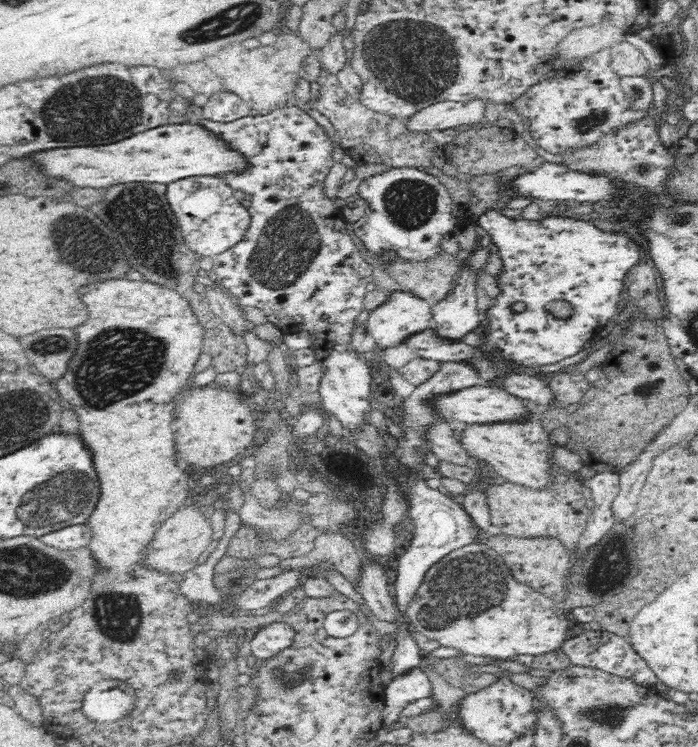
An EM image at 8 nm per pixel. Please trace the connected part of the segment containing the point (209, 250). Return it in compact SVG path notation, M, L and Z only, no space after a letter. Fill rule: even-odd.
M196 176L167 185L167 199L181 228L185 246L201 257L214 258L234 248L251 223L249 210L234 196L233 189L216 176Z

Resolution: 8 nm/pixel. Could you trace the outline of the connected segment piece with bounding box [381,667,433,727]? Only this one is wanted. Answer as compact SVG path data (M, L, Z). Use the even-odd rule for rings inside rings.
M420 667L414 668L410 674L394 677L385 687L384 710L381 712L382 727L394 724L400 718L400 710L421 698L432 696L433 686L428 672Z

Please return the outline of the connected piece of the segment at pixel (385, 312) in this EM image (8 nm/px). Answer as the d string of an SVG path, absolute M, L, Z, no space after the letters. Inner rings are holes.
M406 292L392 293L391 297L378 308L364 315L364 323L368 334L372 336L376 346L384 350L390 346L398 346L406 342L411 336L417 335L432 326L432 303L412 296Z

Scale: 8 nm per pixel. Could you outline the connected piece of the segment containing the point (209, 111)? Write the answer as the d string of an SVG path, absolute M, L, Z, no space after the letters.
M225 90L209 97L203 106L203 113L205 120L230 124L234 120L250 116L250 108L237 94Z

